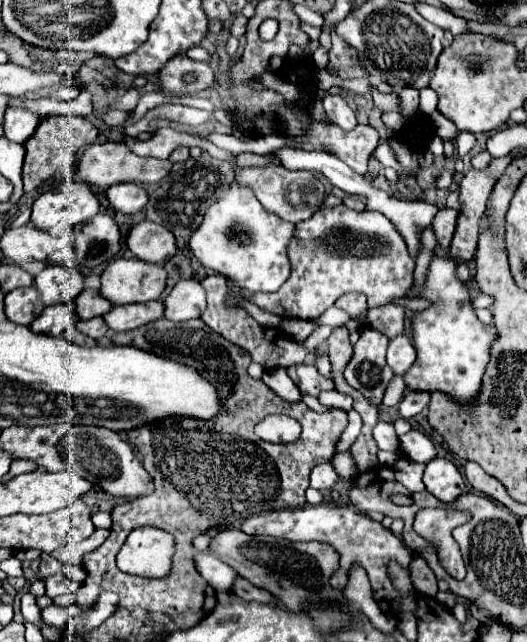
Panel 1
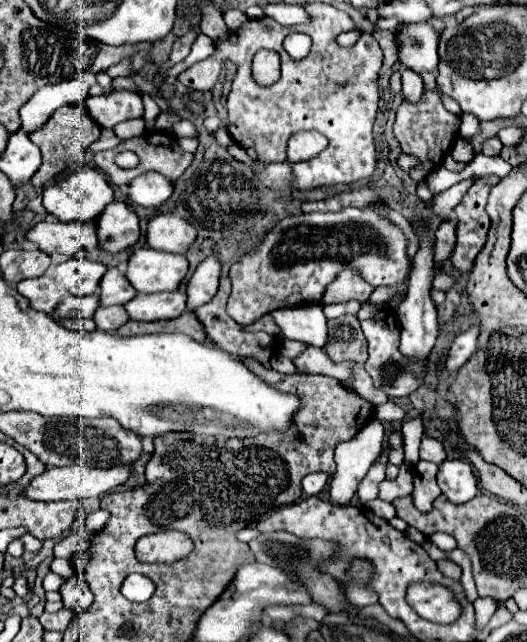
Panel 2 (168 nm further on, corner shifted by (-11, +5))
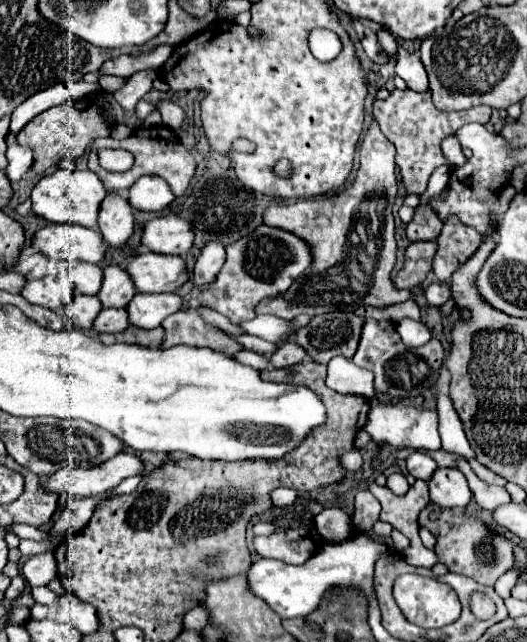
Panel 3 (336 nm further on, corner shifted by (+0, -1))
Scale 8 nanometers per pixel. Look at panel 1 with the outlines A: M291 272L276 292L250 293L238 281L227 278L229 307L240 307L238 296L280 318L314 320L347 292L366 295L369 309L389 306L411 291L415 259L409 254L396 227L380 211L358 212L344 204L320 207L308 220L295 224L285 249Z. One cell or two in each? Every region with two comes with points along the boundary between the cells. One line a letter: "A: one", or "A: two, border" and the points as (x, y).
A: one

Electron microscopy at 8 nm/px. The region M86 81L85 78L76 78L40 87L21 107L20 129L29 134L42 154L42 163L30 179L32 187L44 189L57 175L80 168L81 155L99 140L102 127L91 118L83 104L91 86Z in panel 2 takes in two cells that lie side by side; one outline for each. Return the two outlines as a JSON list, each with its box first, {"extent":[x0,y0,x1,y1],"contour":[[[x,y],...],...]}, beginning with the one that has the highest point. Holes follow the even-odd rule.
[{"extent":[20,79,91,133],"contour":[[[69,79],[54,85],[40,87],[20,110],[21,128],[25,133],[33,133],[47,123],[51,114],[68,104],[82,104],[88,97],[91,83],[87,79]]]},{"extent":[29,103,102,189],"contour":[[[83,103],[63,105],[55,110],[43,127],[29,134],[31,141],[39,147],[42,154],[42,163],[30,179],[32,187],[44,189],[54,182],[53,179],[56,179],[57,175],[69,170],[74,172],[76,168],[80,168],[81,155],[90,150],[92,143],[99,140],[101,129],[102,127],[91,118]]]}]

